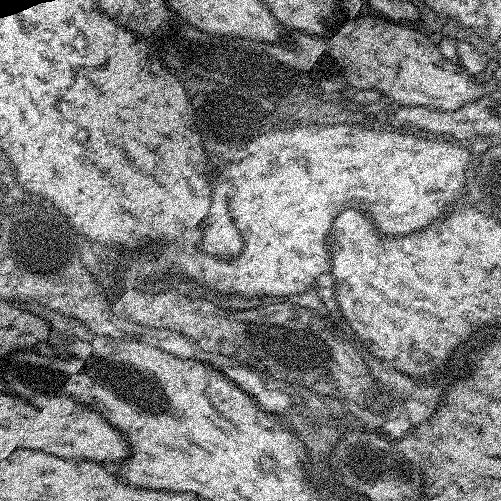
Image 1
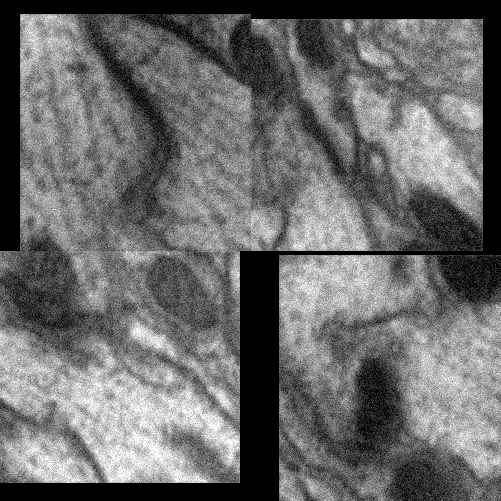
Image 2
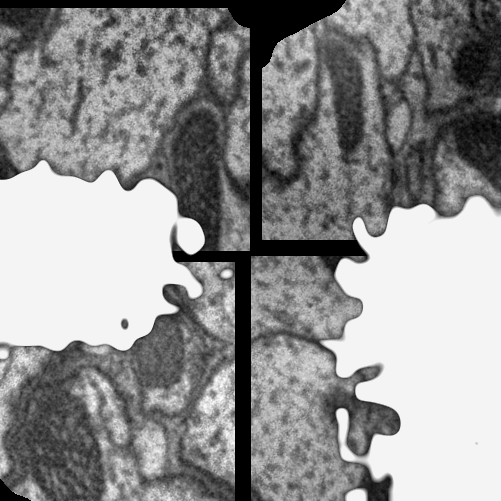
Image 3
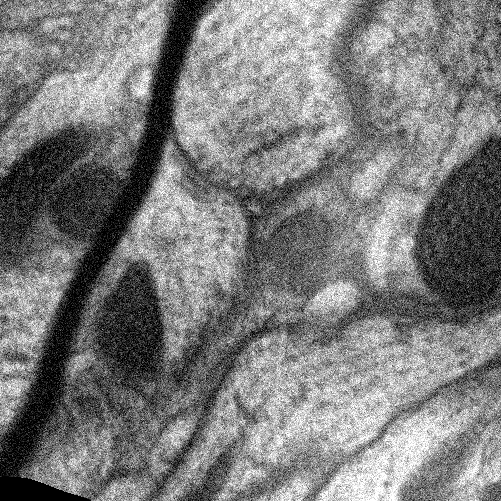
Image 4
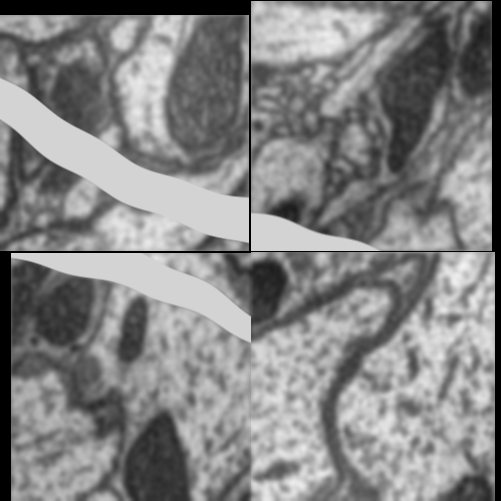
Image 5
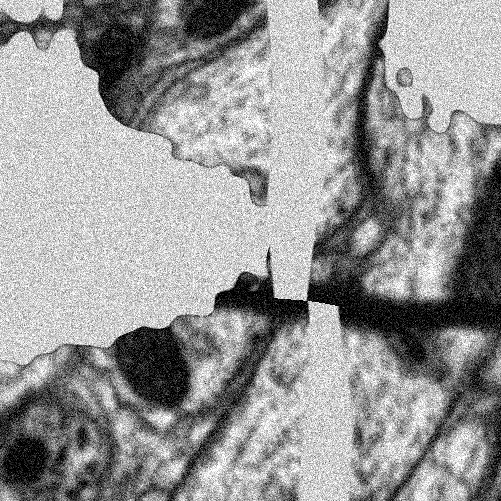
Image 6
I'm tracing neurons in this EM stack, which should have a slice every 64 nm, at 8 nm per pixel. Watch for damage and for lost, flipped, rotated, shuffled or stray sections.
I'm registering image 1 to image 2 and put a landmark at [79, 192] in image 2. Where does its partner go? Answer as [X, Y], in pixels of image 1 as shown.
[461, 420]

